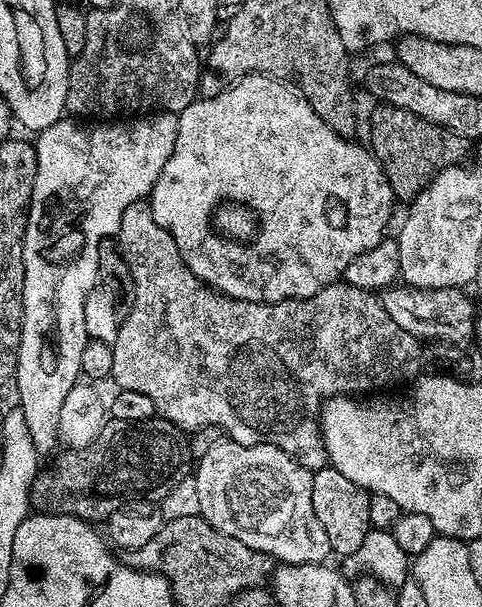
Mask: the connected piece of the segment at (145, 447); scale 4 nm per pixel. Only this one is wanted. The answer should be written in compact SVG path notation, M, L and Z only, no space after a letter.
M158 417L154 419L147 419L144 423L130 423L129 421L121 421L120 419L111 419L101 429L101 433L88 445L88 447L76 447L74 449L64 450L64 455L56 461L55 467L40 470L39 474L35 476L34 483L31 484L31 503L36 508L42 509L47 513L54 513L57 515L72 515L78 519L85 519L88 521L100 521L106 520L108 517L115 514L120 510L121 505L126 499L147 499L143 501L159 501L163 496L167 494L171 488L180 483L182 479L188 478L189 472L193 467L193 455L191 459L191 447L187 444L188 436L184 432L180 431L178 427L174 427L168 419L160 419Z

